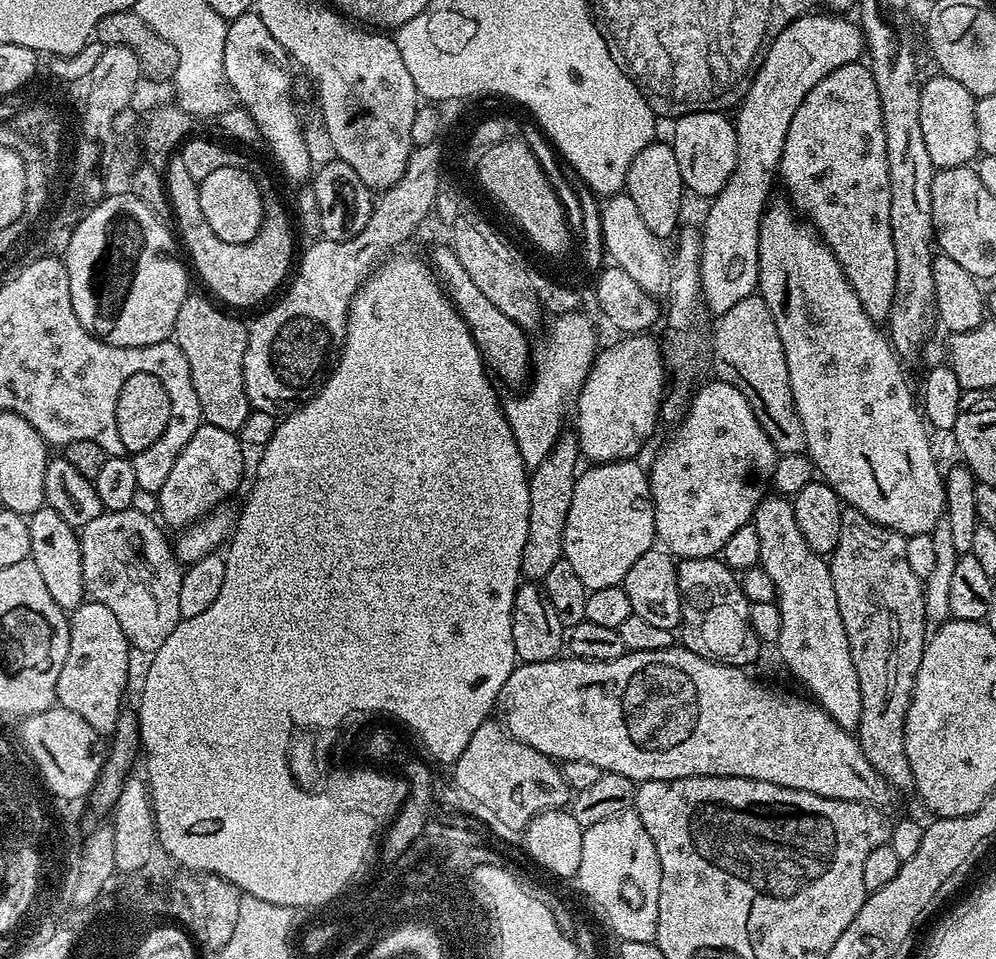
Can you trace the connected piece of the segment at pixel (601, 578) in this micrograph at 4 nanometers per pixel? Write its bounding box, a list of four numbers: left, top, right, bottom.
[563,459,657,592]

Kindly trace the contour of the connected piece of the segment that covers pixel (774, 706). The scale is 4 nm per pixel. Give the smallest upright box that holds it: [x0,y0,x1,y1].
[498,646,890,806]

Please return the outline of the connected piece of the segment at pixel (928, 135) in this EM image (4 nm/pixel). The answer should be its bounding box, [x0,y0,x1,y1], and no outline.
[918,74,980,170]

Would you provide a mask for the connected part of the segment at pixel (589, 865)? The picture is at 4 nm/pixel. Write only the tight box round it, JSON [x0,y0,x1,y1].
[574,810,662,942]

